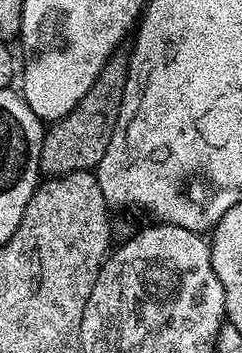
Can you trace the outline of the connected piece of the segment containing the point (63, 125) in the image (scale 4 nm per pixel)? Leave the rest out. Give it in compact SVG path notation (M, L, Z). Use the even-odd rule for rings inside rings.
M122 50L115 51L92 82L88 92L80 98L80 102L76 102L74 109L63 120L55 120L45 129L38 167L47 177L97 169L114 133L114 123L118 117L129 65L129 55Z

